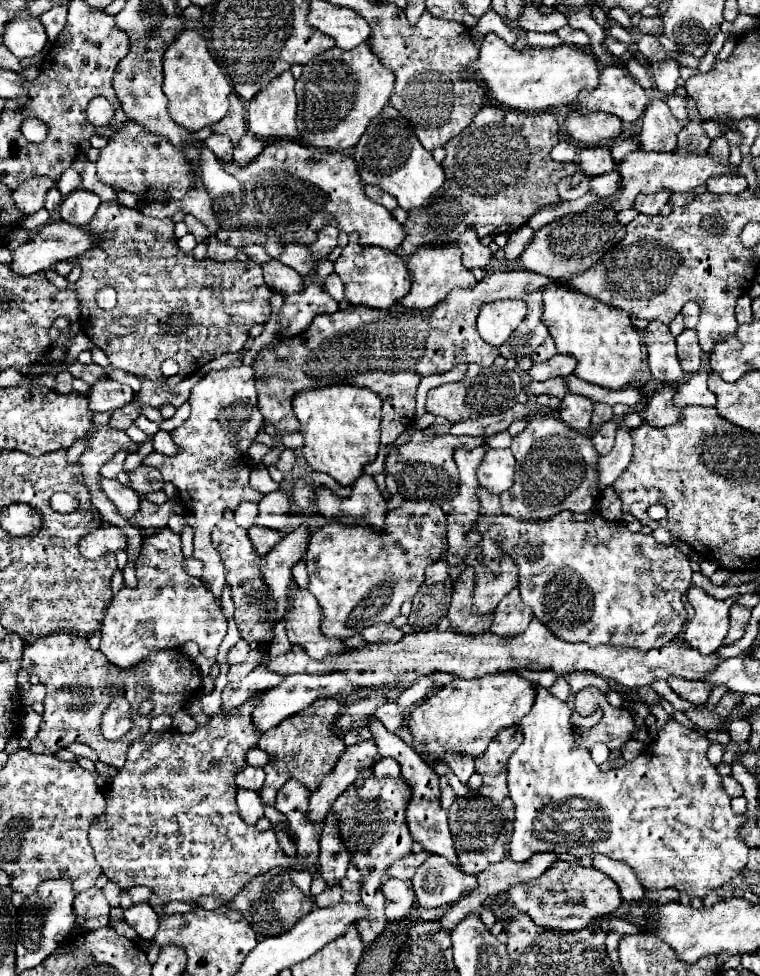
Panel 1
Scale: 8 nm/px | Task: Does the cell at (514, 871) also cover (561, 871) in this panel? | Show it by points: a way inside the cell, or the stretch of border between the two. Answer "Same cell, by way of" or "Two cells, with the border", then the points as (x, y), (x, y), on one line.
Two cells, with the border (504, 896), (510, 886), (540, 878), (548, 868), (551, 868), (559, 861)

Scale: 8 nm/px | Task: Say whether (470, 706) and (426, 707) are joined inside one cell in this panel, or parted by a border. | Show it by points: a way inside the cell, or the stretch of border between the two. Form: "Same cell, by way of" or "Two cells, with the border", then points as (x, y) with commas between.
Same cell, by way of (449, 719)

